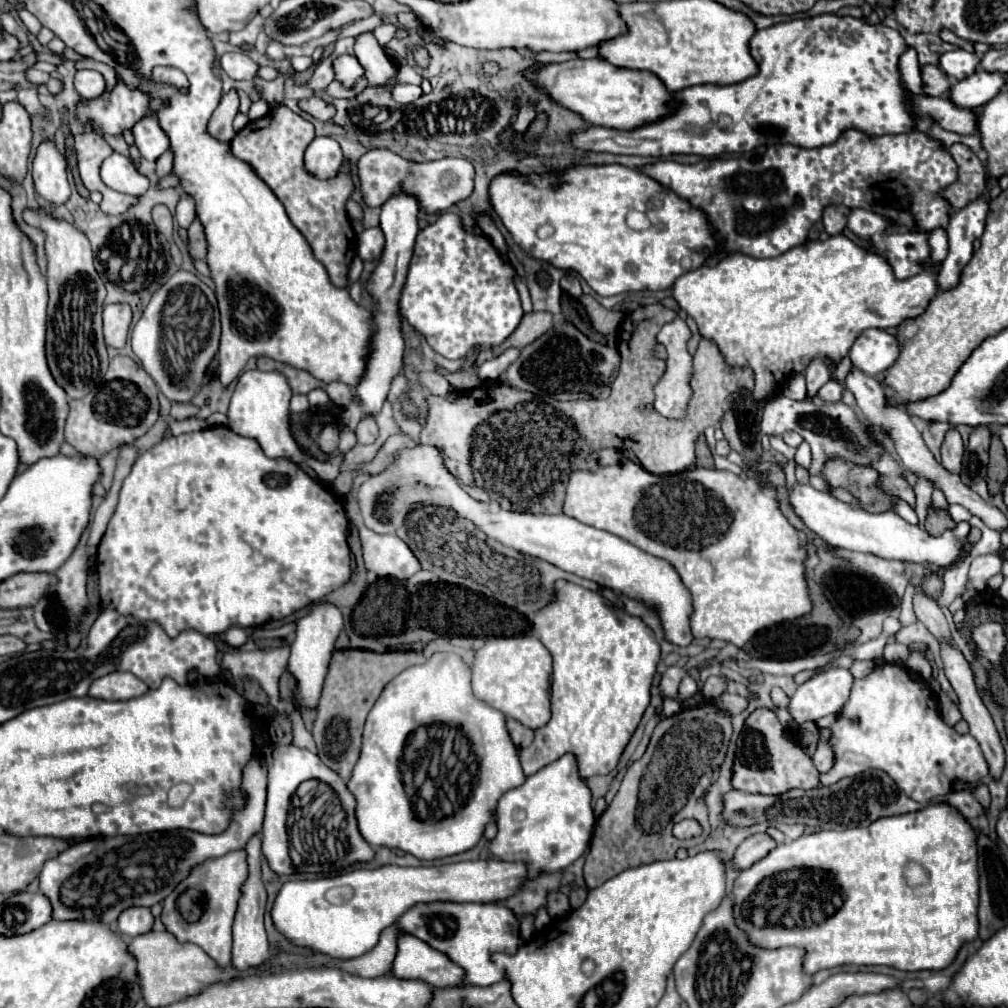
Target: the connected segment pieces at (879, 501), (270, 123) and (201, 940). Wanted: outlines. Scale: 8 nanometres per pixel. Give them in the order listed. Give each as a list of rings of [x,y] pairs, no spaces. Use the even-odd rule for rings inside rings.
[[[833,457],[825,461],[821,475],[831,489],[847,489],[855,497],[857,507],[867,513],[893,511],[893,505],[899,501],[879,487],[879,473],[873,465],[857,465],[847,459]]]
[[[273,103],[269,115],[259,121],[251,121],[243,131],[231,141],[231,153],[249,163],[261,181],[275,193],[283,203],[287,217],[301,231],[313,249],[317,261],[321,261],[329,273],[335,287],[347,287],[347,271],[355,257],[355,231],[347,221],[345,201],[353,191],[347,165],[341,167],[339,175],[329,181],[319,181],[311,177],[303,167],[303,151],[313,141],[315,131],[309,121],[293,113],[291,109]]]
[[[237,849],[237,851],[231,851],[231,853],[227,853],[219,859],[207,859],[203,863],[195,865],[191,869],[191,873],[187,875],[187,879],[183,879],[175,887],[175,891],[163,901],[161,923],[165,925],[167,931],[171,931],[171,935],[177,937],[177,941],[199,945],[217,963],[219,969],[227,969],[229,963],[231,963],[231,925],[233,925],[237,905],[239,905],[239,899],[241,899],[241,887],[247,881],[247,877],[249,877],[249,865],[247,865],[245,849]],[[193,885],[201,887],[201,891],[207,897],[207,903],[205,903],[205,911],[201,913],[199,921],[189,923],[181,915],[177,899],[185,889],[189,889]]]

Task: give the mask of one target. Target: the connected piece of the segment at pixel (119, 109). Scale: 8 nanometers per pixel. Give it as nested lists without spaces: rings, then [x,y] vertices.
[[[117,79],[113,89],[105,89],[103,95],[97,99],[81,99],[75,105],[75,119],[81,125],[91,125],[97,135],[115,135],[123,137],[123,131],[133,131],[133,127],[143,119],[143,117],[155,117],[153,109],[153,95],[151,91],[143,89],[133,89],[125,81]]]

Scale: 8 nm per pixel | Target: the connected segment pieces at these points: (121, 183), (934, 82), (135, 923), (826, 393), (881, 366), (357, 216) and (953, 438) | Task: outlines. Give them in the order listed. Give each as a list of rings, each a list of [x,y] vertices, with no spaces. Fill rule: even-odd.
[[[113,153],[107,157],[101,165],[101,179],[107,187],[127,193],[127,195],[143,195],[149,189],[147,177],[143,177],[139,171],[135,171],[131,159]]]
[[[923,65],[921,79],[923,79],[923,93],[931,97],[943,97],[951,87],[947,75],[943,75],[943,71],[939,71],[935,65]]]
[[[131,907],[119,915],[119,933],[123,937],[137,937],[153,927],[153,915],[147,907]]]
[[[827,381],[821,389],[819,389],[819,397],[827,403],[837,403],[841,399],[841,391],[843,391],[843,385],[837,383],[837,381]]]
[[[865,329],[849,351],[851,365],[867,375],[883,373],[899,357],[897,339],[883,329]]]
[[[349,199],[347,201],[347,211],[349,211],[349,215],[351,215],[351,219],[353,219],[353,227],[355,227],[355,231],[357,233],[361,233],[363,231],[363,225],[361,225],[361,217],[363,217],[363,209],[361,209],[361,205],[357,205],[353,199]]]
[[[949,431],[947,437],[945,437],[945,443],[941,447],[941,465],[949,471],[949,473],[955,473],[959,475],[961,471],[961,457],[963,457],[963,441],[959,437],[957,431]]]

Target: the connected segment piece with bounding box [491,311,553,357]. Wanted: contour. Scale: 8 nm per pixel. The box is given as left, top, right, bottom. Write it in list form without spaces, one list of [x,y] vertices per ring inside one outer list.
[[[533,311],[533,313],[525,313],[521,323],[517,325],[517,329],[501,343],[491,347],[493,355],[501,355],[505,349],[509,347],[517,347],[523,349],[527,345],[531,345],[535,339],[539,339],[541,335],[545,335],[549,329],[553,327],[553,315],[549,311]]]

